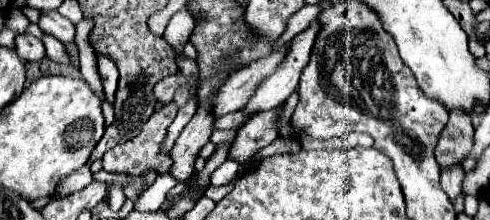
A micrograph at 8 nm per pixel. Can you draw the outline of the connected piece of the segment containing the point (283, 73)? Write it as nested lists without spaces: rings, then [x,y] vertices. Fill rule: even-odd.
[[[314,19],[308,29],[304,29],[292,39],[290,53],[286,53],[286,61],[282,61],[282,65],[278,65],[278,69],[270,73],[270,77],[266,77],[262,85],[258,85],[254,97],[250,97],[246,109],[242,109],[244,119],[274,109],[296,91],[302,69],[306,67],[306,61],[310,61],[310,49],[314,45],[316,33],[318,33],[318,19]]]

